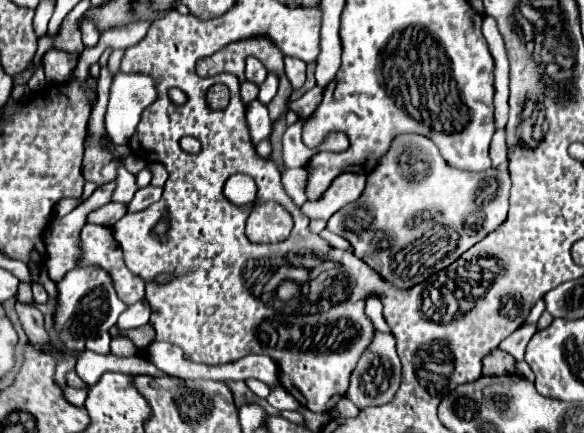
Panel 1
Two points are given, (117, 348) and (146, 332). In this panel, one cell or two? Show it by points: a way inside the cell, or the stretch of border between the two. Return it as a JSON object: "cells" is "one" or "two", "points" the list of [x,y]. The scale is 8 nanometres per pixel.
{"cells":"two","points":[[123,335],[125,337],[128,337],[134,343],[134,346],[136,346],[137,351],[139,353]]}

